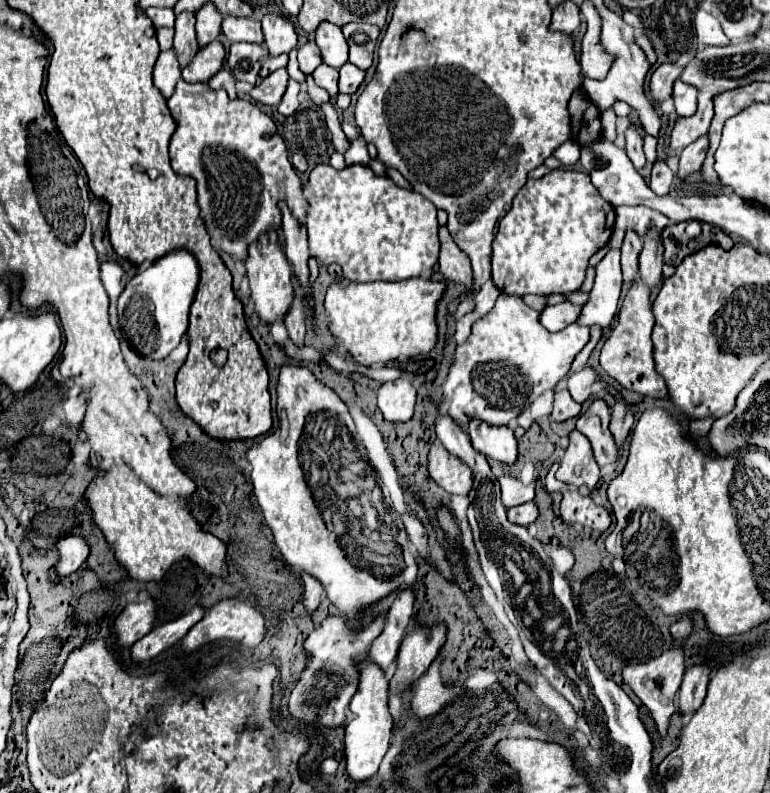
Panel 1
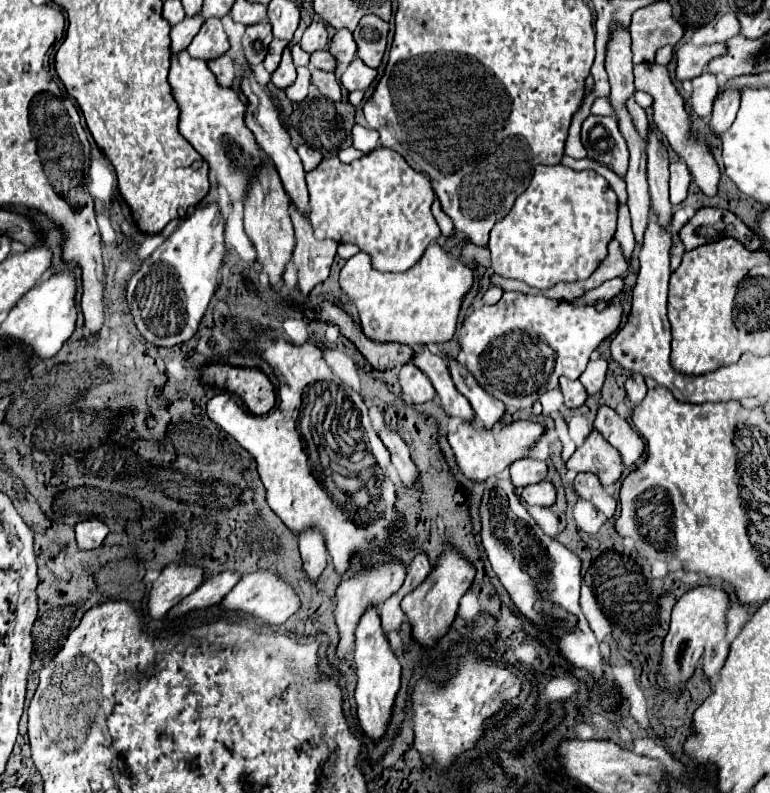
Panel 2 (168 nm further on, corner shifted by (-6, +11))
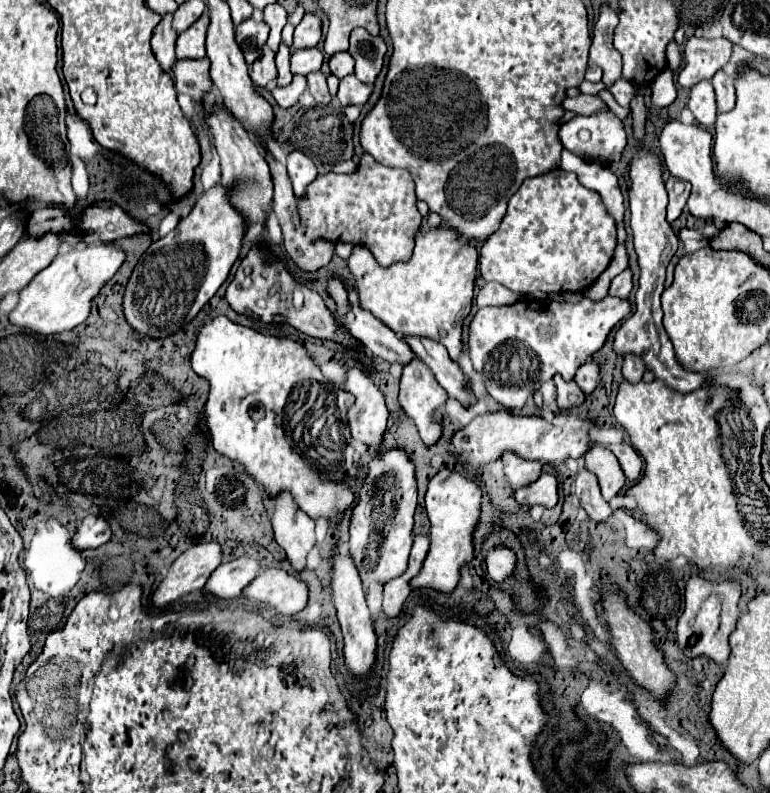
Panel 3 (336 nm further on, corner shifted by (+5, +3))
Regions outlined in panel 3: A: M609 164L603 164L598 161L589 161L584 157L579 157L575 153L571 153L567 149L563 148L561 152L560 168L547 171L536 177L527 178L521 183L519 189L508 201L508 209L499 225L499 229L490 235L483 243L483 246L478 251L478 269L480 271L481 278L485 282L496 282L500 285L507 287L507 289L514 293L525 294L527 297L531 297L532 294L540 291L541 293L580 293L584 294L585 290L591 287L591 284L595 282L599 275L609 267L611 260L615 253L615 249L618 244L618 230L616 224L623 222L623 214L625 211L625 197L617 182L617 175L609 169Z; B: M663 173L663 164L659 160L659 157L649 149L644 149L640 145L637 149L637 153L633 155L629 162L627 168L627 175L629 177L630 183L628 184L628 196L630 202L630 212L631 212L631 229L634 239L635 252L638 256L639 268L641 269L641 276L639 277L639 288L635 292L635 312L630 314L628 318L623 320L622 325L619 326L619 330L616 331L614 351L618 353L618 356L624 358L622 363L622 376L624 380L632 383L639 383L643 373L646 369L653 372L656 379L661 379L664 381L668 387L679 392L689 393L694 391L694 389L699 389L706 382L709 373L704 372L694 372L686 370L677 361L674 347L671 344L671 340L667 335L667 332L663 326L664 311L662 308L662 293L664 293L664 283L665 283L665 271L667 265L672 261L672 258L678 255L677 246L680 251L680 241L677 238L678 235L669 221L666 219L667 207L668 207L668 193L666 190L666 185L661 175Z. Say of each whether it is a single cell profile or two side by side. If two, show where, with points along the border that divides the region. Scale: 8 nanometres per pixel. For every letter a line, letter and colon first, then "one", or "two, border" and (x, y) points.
A: two, border (560, 168), (571, 171), (586, 188), (595, 191), (616, 223)
B: two, border (623, 357), (628, 352), (637, 353), (646, 368)

